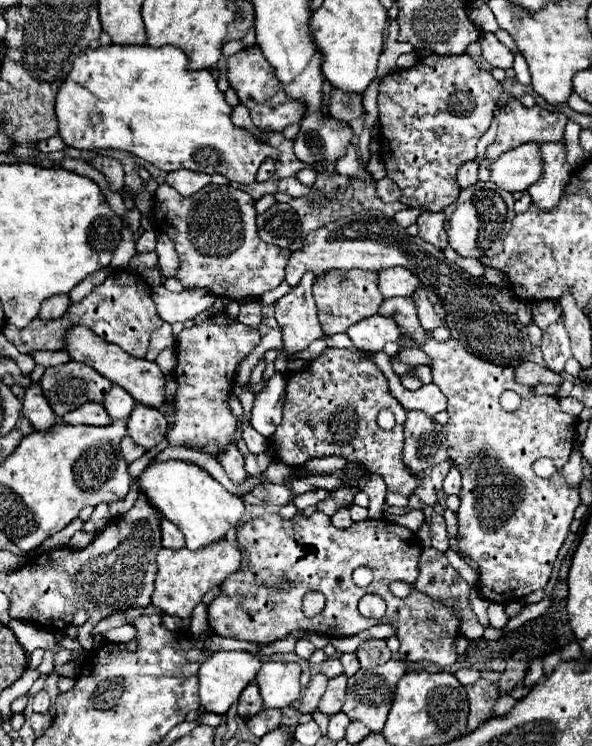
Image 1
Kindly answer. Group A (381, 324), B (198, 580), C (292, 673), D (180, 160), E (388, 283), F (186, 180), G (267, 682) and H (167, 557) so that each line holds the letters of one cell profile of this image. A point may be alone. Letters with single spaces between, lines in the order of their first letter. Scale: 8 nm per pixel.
A
B H
C G
D
E
F

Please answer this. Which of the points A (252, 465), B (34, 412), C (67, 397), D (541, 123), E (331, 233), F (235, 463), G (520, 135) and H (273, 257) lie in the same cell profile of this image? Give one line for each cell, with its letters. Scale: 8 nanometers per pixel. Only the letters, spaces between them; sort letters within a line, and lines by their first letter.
A
B
C
D G
E
F
H

